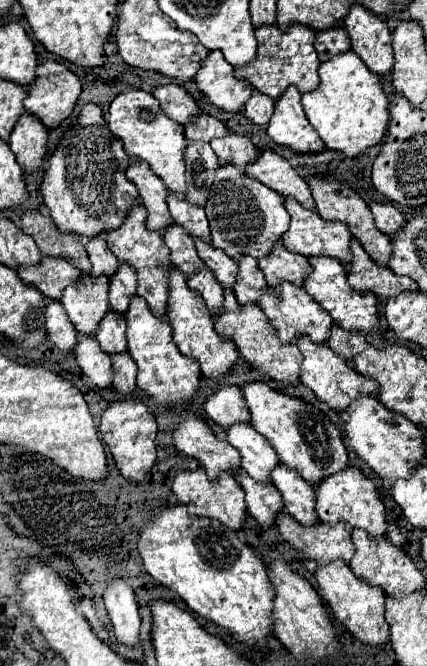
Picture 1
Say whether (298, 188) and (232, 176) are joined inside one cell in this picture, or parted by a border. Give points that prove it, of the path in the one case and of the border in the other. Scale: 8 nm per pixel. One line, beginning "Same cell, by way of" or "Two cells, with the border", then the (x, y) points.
Two cells, with the border (243, 168), (246, 175), (258, 179), (266, 187), (277, 191), (284, 198)

